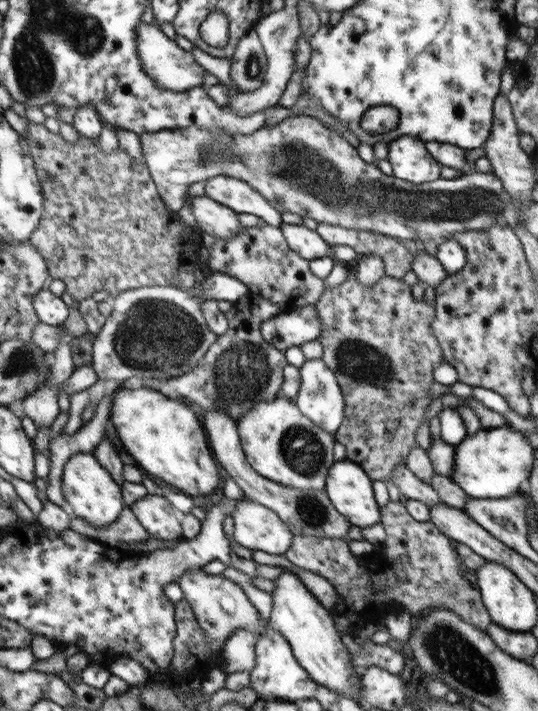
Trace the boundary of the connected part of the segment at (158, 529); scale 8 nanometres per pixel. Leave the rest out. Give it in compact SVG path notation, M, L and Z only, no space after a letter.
M147 494L130 509L148 532L149 538L177 542L183 540L181 514L166 497Z

